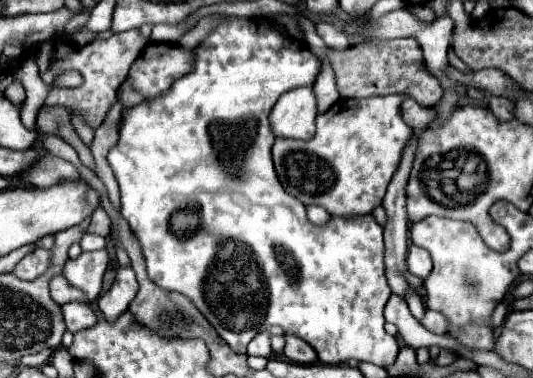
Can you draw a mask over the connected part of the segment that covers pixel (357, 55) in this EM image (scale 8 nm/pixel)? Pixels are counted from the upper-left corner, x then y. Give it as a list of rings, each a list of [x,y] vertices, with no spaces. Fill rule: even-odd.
[[[392,39],[392,41],[366,41],[350,47],[348,51],[328,51],[326,59],[330,61],[338,93],[342,97],[374,97],[374,95],[392,95],[406,93],[414,97],[424,107],[432,107],[444,95],[440,82],[430,75],[424,67],[423,52],[414,39]]]

